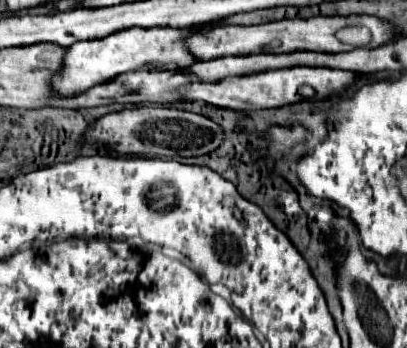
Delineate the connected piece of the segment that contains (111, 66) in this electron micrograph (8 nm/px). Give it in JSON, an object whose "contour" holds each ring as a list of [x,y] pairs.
{"contour":[[[199,26],[189,28],[125,28],[119,32],[113,32],[105,38],[93,38],[83,40],[73,46],[69,46],[69,52],[63,62],[63,70],[59,72],[59,80],[53,82],[53,88],[61,96],[71,96],[77,92],[83,92],[85,88],[91,88],[93,84],[101,84],[105,80],[113,80],[113,76],[119,76],[123,72],[131,70],[185,70],[191,64],[195,64],[195,56],[187,50],[185,40],[193,36],[193,32],[201,30]]]}

